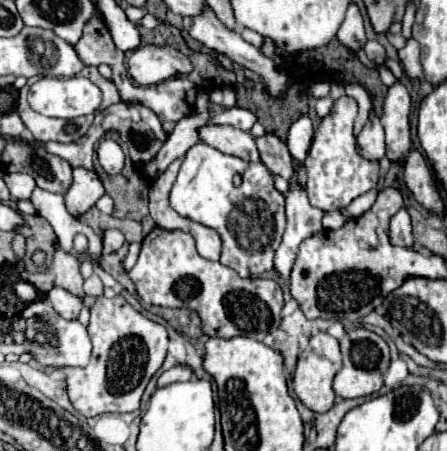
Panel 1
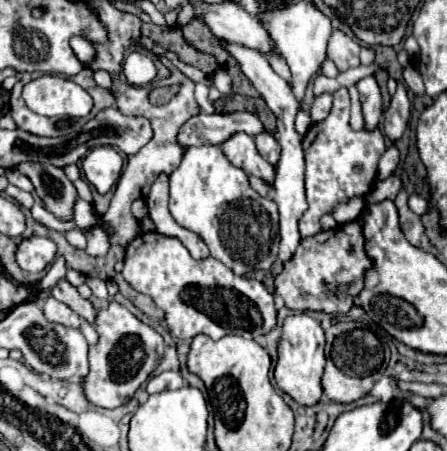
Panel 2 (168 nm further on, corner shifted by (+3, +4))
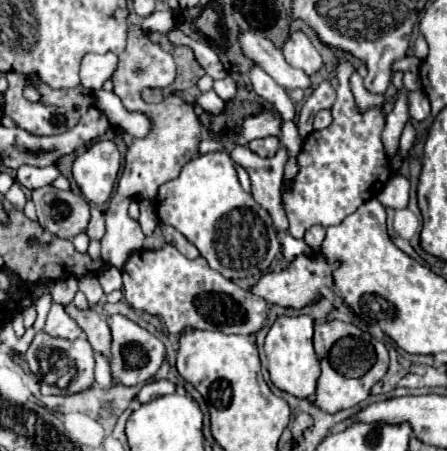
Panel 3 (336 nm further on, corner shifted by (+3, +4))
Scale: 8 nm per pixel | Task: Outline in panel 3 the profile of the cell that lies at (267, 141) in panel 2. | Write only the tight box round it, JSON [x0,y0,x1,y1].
[248,136,280,156]

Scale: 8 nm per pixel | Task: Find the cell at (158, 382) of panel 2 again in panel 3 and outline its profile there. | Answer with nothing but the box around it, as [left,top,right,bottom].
[138,380,176,404]

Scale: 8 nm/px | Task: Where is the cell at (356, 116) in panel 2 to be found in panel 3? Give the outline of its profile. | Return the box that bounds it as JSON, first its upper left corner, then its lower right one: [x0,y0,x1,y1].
[350,72,384,112]

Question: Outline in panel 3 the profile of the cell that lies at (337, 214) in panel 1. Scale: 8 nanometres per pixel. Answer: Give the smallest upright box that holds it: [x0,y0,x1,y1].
[304,224,326,248]

